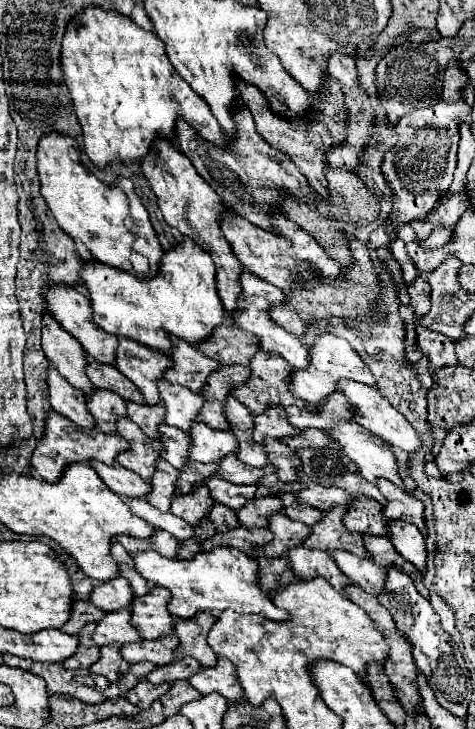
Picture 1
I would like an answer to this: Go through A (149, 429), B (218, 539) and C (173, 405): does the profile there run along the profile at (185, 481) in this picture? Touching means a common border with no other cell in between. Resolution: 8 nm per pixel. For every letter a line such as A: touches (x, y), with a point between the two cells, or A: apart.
A: apart
B: apart
C: apart

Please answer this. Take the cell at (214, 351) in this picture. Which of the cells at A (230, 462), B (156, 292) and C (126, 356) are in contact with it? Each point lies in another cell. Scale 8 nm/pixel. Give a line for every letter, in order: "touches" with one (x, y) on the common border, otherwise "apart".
A: apart
B: touches (209, 335)
C: apart

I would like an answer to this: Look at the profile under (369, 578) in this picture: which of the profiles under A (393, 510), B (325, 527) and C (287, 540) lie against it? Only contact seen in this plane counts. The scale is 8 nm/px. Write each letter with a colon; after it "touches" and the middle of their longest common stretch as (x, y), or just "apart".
A: apart
B: touches (347, 551)
C: apart

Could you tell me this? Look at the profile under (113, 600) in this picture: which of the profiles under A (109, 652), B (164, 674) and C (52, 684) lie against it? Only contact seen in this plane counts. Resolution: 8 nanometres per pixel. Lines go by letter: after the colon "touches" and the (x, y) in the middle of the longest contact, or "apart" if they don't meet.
A: apart
B: apart
C: apart

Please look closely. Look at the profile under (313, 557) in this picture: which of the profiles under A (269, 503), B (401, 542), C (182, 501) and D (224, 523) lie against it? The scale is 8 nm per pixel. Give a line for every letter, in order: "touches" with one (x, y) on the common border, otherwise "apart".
A: apart
B: apart
C: apart
D: apart

